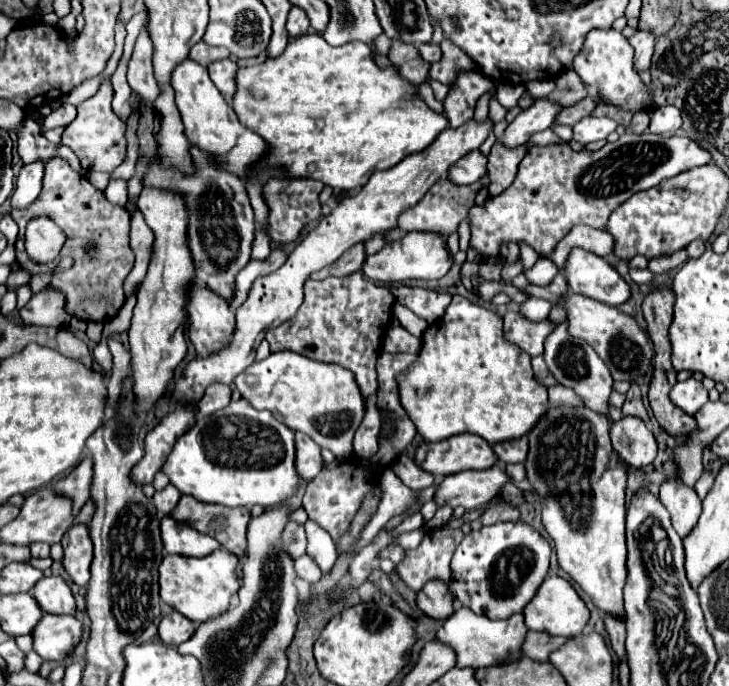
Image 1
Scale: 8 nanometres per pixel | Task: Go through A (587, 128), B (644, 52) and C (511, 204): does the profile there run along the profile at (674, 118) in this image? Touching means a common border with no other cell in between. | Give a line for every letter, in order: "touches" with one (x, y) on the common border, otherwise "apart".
A: apart
B: apart
C: touches (662, 134)

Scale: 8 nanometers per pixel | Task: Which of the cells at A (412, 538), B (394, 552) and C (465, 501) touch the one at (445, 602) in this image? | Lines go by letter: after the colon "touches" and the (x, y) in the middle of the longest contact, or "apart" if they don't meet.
A: apart
B: apart
C: apart

